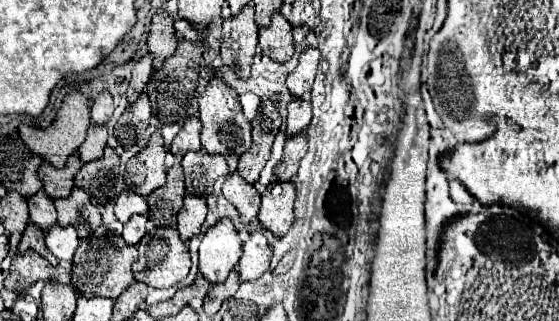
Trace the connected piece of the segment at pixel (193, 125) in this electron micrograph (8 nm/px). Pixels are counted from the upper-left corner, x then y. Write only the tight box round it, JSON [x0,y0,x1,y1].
[169,117,201,155]

